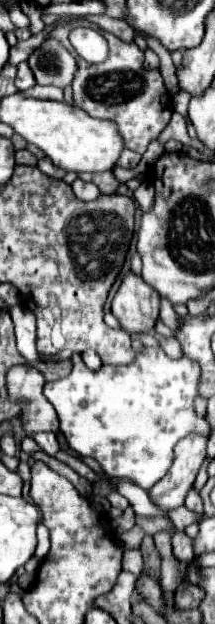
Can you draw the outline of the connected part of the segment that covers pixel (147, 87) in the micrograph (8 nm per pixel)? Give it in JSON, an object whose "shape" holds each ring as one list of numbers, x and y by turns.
{"shape":[[103,29,101,35,111,45,111,57,107,57,107,61,91,65,74,55,79,61,79,73,73,81,75,105,87,111,91,117,115,121,119,125,119,133,123,135,125,147,137,153,145,153,147,145,157,139,157,135,167,127,171,119,171,95,167,101,167,89,163,85,161,73,145,65,143,51,135,43,125,43]]}

